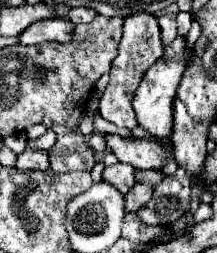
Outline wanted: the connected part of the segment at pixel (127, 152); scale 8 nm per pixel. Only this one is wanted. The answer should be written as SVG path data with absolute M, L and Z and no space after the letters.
M106 135L106 143L122 163L140 171L160 171L174 153L172 143L162 145L156 139L124 139L120 135Z

